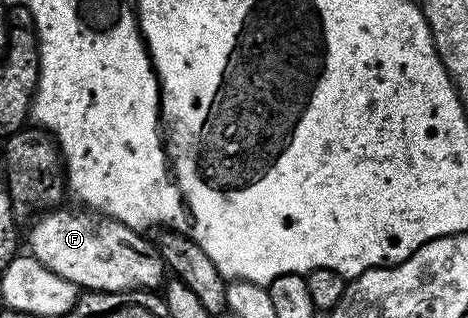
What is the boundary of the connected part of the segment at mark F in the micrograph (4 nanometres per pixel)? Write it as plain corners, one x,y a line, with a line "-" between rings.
52,209
46,213
40,214
39,219
31,227
31,232
25,235
25,247
37,261
41,261
41,265
45,265
53,273
57,273
59,277
65,277
65,281
74,283
80,289
86,289
88,292
92,291
149,291
152,289
159,289
164,286
165,278
163,279
163,271
165,275
165,264
161,253
155,248
154,242
150,238
146,239
146,234
140,233
136,228
127,227
123,223
110,217
104,217
98,213
92,213
87,209
78,209
79,211
63,211
64,209

